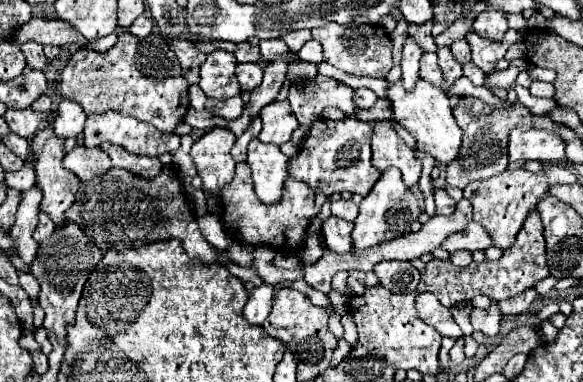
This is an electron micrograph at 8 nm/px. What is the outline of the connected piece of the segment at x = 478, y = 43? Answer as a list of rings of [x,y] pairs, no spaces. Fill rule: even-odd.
[[[509,28],[504,35],[502,41],[492,41],[492,39],[484,39],[476,33],[470,33],[468,37],[468,43],[470,43],[470,49],[472,49],[472,61],[486,73],[490,75],[496,67],[496,63],[506,55],[508,47],[512,43],[516,43],[522,40],[519,33],[516,30]]]

